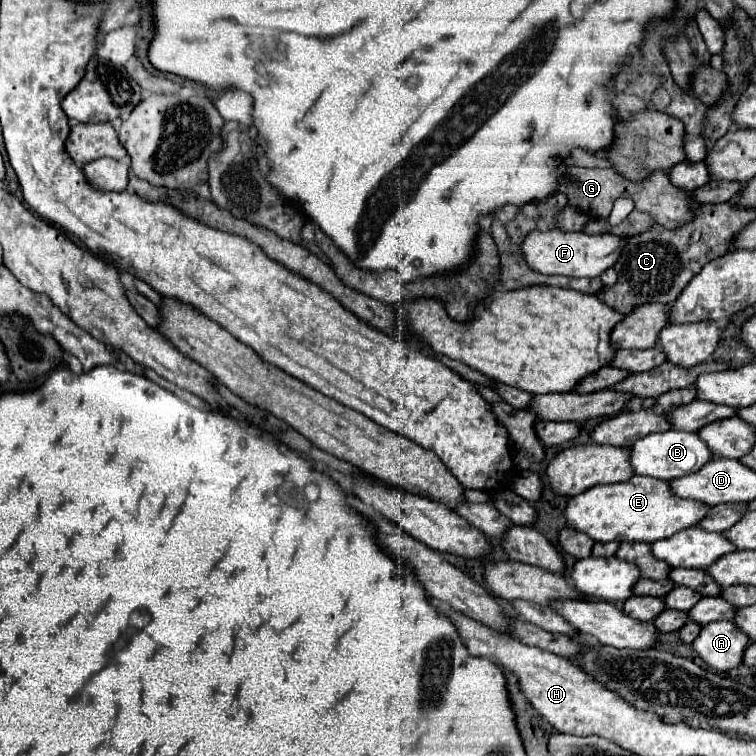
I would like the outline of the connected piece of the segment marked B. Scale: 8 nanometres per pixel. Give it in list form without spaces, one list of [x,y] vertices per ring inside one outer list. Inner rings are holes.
[[[666,430],[658,434],[650,434],[644,438],[638,438],[630,446],[630,466],[632,472],[638,476],[650,476],[658,480],[674,480],[686,474],[696,472],[700,466],[704,466],[712,458],[706,444],[698,438],[698,434],[690,432],[678,432],[678,430]]]

